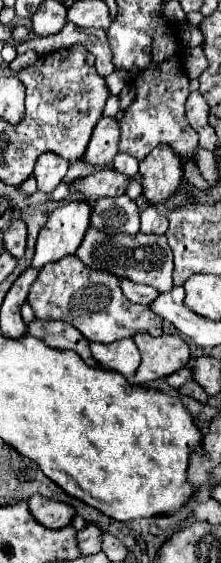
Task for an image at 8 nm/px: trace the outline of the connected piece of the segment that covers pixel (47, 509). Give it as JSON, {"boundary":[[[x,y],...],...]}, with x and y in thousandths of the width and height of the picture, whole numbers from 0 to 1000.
{"boundary":[[[172,877],[127,888],[127,902],[136,902],[136,913],[154,917],[154,924],[172,924],[190,934],[208,934],[226,941],[262,941],[262,938],[308,934],[326,917],[344,913],[326,899],[190,885]]]}

